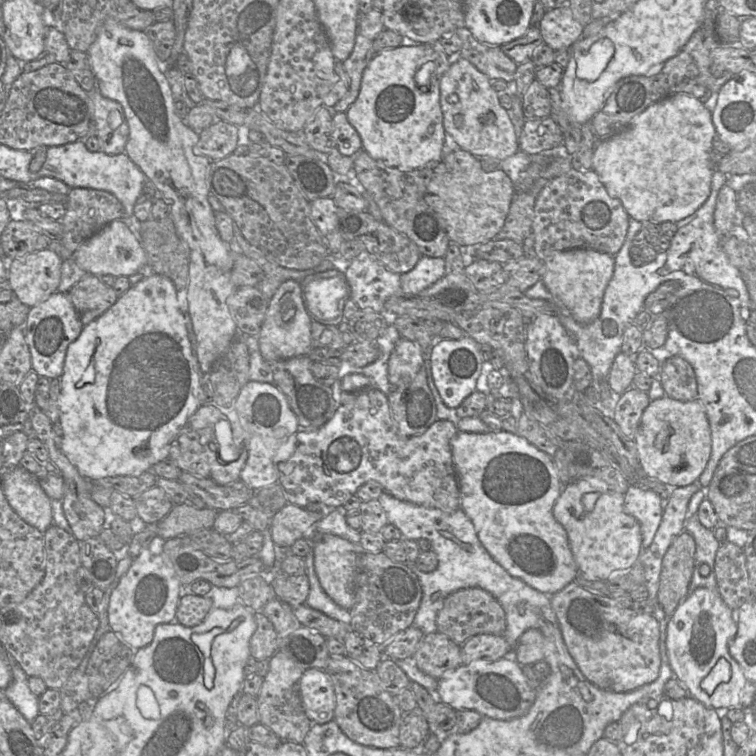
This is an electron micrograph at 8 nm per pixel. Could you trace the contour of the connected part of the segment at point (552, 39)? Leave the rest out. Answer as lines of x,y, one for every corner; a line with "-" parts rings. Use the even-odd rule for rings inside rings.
567,4
547,10
538,24
544,43
553,51
570,49
582,37
583,27

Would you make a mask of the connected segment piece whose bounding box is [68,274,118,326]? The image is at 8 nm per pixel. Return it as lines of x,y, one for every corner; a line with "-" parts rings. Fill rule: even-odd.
86,274
68,293
84,326
101,316
118,299
112,287
90,274

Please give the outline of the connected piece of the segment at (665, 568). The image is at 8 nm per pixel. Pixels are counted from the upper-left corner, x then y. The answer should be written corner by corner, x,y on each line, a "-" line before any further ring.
681,532
666,551
661,566
658,602
672,616
686,599
693,575
696,544
693,536

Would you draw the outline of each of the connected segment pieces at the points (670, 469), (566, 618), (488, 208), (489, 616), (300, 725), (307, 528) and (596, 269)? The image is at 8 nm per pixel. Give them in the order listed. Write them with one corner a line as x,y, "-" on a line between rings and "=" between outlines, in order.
668,396
650,400
635,436
643,471
668,487
684,487
698,480
712,451
711,429
699,399
679,401
=
575,580
551,595
550,599
566,647
588,681
603,690
629,692
657,679
661,665
660,624
653,615
622,607
609,596
588,591
=
458,148
435,164
424,199
436,212
449,240
468,247
494,239
504,225
514,193
515,187
503,170
485,171
478,157
=
480,587
456,590
444,599
436,617
437,631
453,642
462,645
478,634
503,635
506,629
506,614
499,601
=
277,651
269,662
257,697
260,722
271,729
282,741
303,743
313,723
308,718
300,694
300,679
304,669
282,651
=
288,503
271,516
270,533
277,548
290,548
302,537
310,540
315,533
317,521
323,518
323,511
309,513
305,508
=
575,248
552,253
543,261
541,281
580,323
590,323
601,311
605,289
614,272
614,256
589,248

